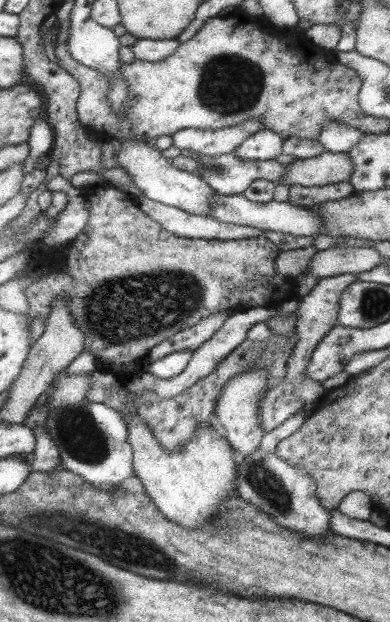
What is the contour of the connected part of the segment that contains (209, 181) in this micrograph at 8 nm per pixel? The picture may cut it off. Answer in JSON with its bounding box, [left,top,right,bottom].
[180,150,286,195]

